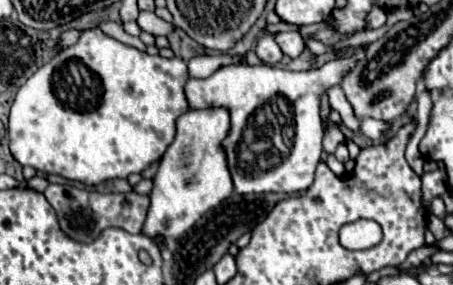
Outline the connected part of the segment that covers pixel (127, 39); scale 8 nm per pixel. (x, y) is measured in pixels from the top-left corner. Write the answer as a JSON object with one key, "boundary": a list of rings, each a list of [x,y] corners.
{"boundary":[[[100,22],[100,24],[98,24],[98,28],[100,28],[104,34],[108,34],[108,36],[112,36],[112,38],[120,40],[122,44],[134,46],[134,48],[138,48],[138,50],[146,50],[146,46],[142,44],[142,40],[140,40],[140,38],[126,34],[126,30],[122,28],[122,24],[116,24],[116,22]]]}

